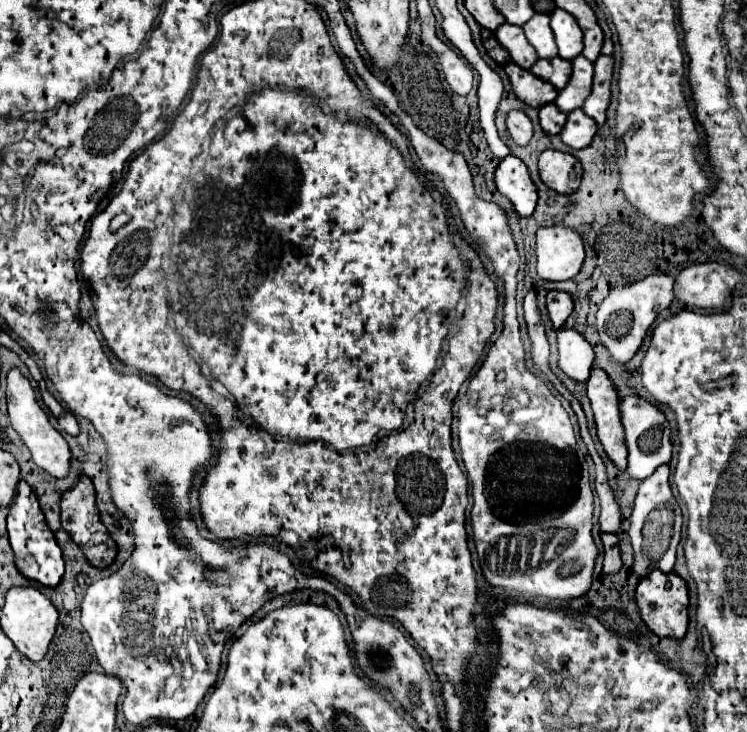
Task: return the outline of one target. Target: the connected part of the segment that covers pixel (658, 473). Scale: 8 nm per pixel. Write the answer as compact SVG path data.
M660 465L650 477L646 477L640 483L640 489L636 495L636 503L632 511L632 525L630 525L630 539L634 547L634 571L640 577L648 575L656 567L656 561L664 555L664 549L672 553L672 557L666 553L668 557L666 571L670 571L676 561L676 547L680 543L680 529L682 529L682 511L680 511L678 501L672 495L668 475L670 475L668 465Z

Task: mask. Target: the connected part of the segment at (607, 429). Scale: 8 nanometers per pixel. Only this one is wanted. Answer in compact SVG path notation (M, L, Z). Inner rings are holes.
M592 367L590 379L588 379L588 397L596 417L600 443L606 455L616 463L616 467L624 471L628 449L626 449L624 425L622 425L620 409L618 409L620 397L612 379L600 367Z

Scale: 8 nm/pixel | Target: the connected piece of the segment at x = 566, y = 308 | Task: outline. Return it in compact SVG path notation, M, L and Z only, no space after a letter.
M550 291L548 293L548 313L552 319L554 329L560 329L564 321L570 317L574 309L574 299L566 291Z

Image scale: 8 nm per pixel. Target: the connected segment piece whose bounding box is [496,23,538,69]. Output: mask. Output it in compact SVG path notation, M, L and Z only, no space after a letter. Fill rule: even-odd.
M504 23L498 27L496 31L496 39L508 49L512 61L524 69L530 69L536 61L538 61L538 53L534 51L534 47L528 43L522 27Z

